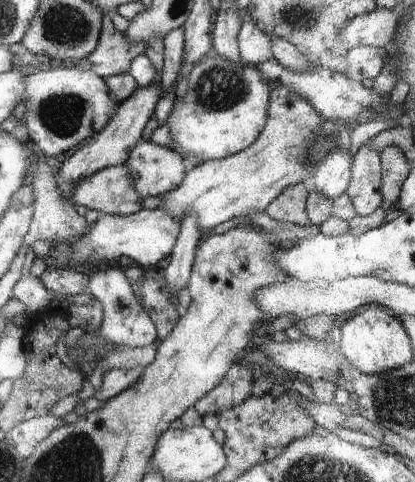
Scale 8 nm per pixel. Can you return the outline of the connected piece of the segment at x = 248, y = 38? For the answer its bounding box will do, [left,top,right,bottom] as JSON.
[238,19,274,67]

